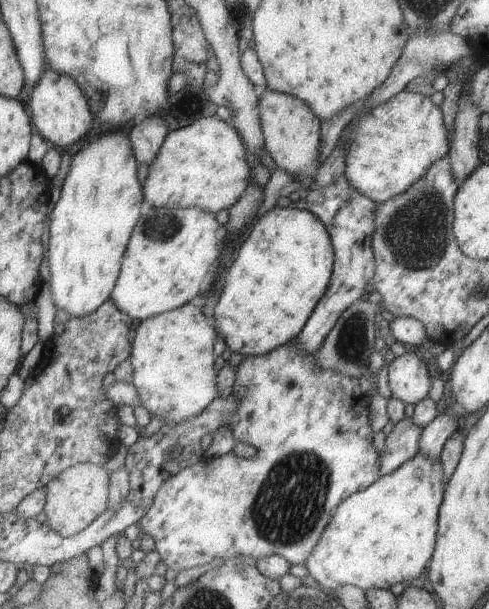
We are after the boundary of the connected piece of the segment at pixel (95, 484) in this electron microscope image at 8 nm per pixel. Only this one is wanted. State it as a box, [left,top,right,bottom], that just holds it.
[44,463,110,537]

